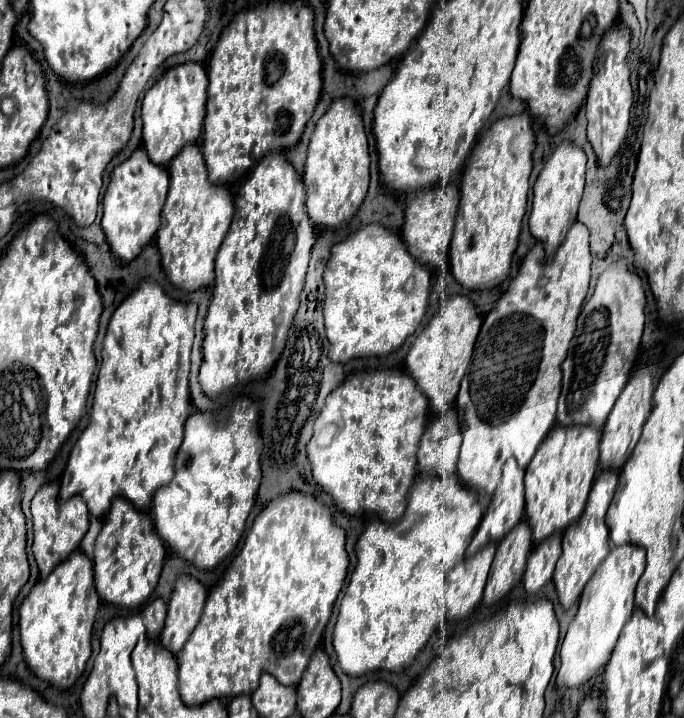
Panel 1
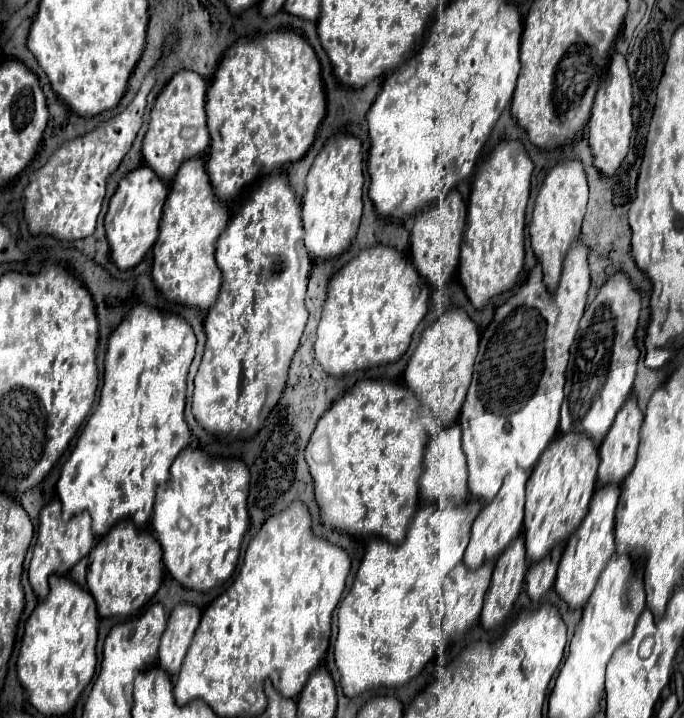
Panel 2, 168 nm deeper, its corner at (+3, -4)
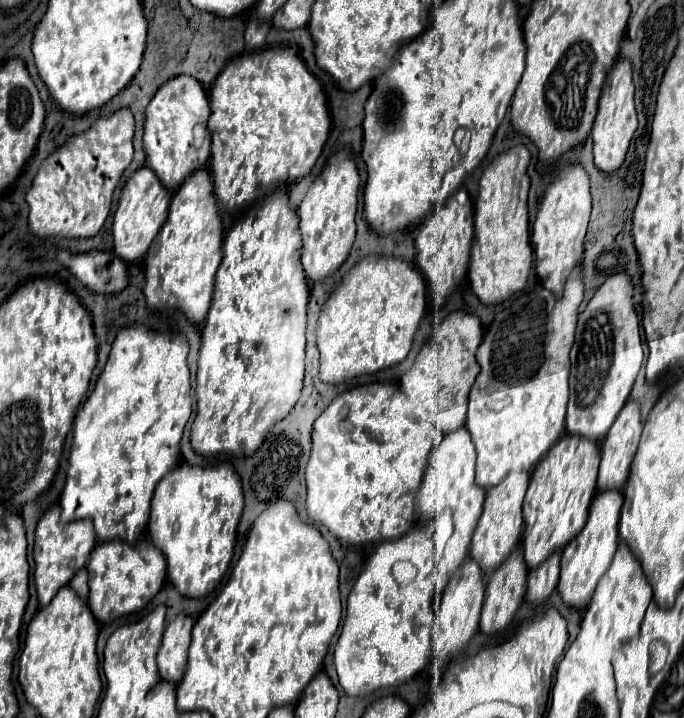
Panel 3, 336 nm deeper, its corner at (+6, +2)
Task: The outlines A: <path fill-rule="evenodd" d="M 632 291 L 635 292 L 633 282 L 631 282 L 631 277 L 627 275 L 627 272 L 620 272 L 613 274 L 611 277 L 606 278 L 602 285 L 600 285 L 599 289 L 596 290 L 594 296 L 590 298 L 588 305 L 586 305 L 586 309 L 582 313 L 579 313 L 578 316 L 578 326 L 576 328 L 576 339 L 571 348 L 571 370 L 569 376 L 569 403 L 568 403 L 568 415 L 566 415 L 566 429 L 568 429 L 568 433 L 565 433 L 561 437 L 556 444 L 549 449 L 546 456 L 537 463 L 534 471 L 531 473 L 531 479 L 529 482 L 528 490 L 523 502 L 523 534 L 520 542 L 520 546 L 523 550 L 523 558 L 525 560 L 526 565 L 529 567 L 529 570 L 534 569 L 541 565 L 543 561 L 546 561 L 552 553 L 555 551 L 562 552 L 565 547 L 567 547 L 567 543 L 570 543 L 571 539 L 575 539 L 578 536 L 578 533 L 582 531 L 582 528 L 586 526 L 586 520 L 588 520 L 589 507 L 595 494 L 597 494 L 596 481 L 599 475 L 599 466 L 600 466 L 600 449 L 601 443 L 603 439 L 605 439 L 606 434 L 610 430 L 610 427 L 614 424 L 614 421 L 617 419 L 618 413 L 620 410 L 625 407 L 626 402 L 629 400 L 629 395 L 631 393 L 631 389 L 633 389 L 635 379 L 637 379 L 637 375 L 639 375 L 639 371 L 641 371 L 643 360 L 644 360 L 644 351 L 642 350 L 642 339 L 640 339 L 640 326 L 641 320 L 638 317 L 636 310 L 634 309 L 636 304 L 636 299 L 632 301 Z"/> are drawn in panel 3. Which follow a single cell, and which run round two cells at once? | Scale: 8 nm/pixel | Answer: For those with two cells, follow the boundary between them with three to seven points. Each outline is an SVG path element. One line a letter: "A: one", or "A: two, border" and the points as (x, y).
A: two, border (568, 433), (589, 438), (600, 444)

